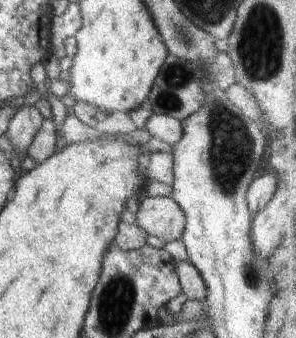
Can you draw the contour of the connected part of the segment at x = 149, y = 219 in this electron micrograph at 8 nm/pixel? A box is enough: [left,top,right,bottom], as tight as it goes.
[136,197,186,243]

